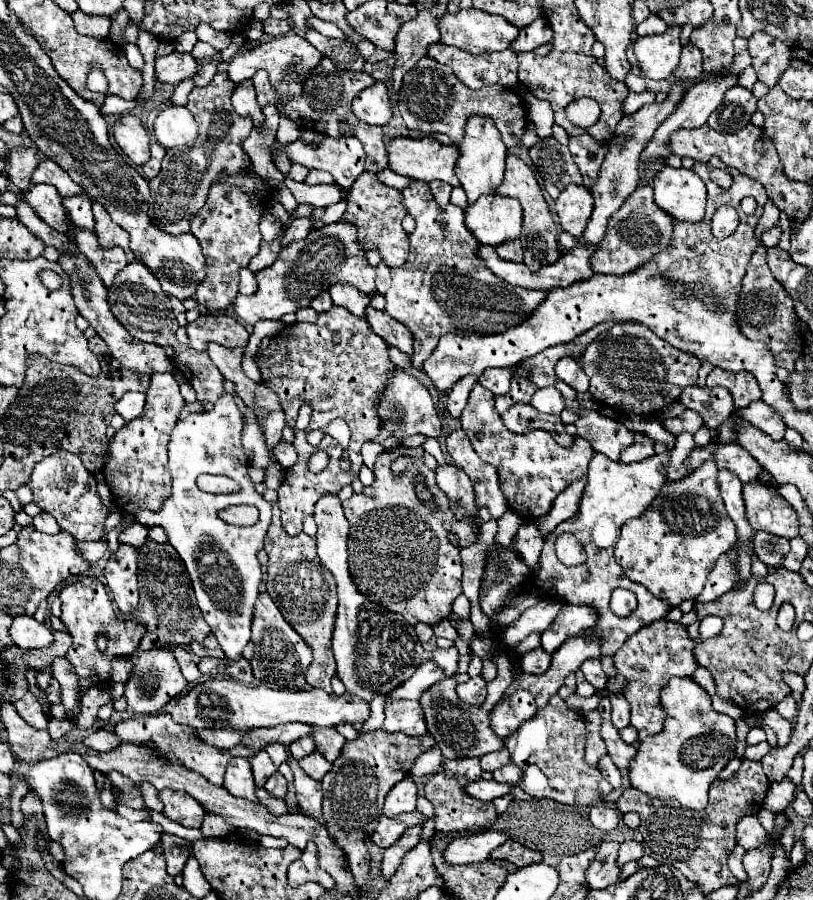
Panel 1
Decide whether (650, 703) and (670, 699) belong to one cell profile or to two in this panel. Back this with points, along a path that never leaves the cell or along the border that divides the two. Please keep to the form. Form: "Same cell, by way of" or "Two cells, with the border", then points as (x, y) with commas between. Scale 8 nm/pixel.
Two cells, with the border (638, 742), (663, 732), (667, 718), (665, 708), (661, 705), (662, 688), (665, 688), (666, 684), (669, 684), (669, 681), (675, 677), (692, 676)

